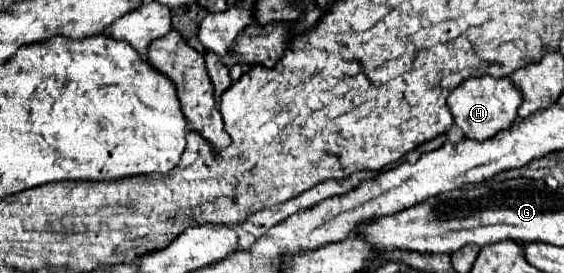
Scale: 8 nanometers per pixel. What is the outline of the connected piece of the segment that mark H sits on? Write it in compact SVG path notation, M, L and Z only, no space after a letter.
M470 77L464 83L460 83L448 97L448 107L452 111L454 123L464 131L468 139L486 141L494 137L498 131L504 131L512 125L512 121L518 117L518 105L522 103L522 93L518 93L518 87L508 77Z

